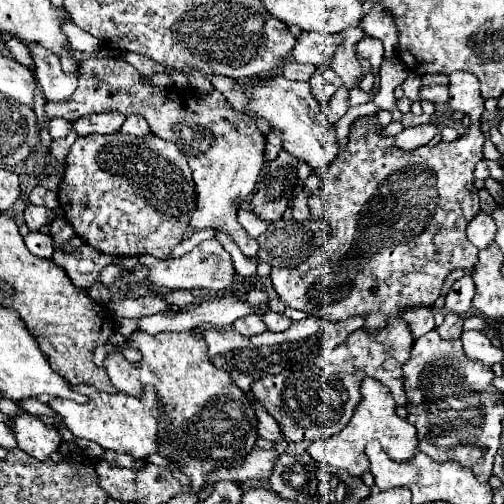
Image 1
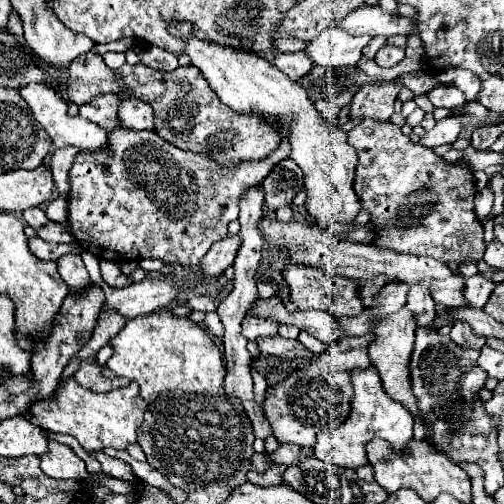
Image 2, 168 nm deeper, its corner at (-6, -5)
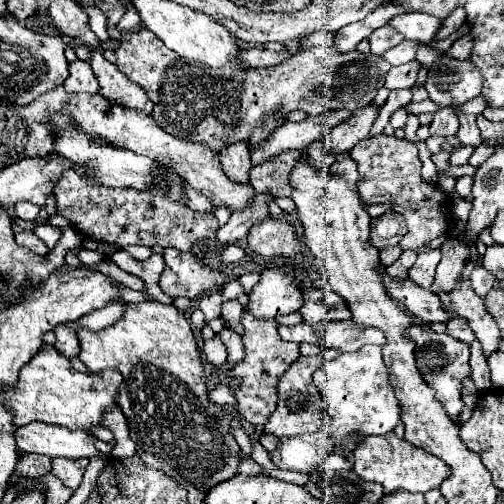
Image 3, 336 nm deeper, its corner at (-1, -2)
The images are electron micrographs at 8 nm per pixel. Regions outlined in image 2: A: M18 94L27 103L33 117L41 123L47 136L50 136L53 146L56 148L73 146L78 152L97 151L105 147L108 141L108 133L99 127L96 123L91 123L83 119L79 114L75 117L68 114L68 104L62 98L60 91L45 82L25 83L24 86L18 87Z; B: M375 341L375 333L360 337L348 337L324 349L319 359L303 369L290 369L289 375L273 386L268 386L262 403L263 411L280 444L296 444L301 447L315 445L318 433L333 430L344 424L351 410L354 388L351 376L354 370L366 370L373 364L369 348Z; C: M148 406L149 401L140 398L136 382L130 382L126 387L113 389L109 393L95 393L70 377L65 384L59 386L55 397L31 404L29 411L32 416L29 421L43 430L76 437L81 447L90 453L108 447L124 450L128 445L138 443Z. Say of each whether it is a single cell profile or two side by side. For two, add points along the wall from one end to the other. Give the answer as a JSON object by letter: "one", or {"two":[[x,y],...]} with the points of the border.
{"A":"one","B":"one","C":"one"}

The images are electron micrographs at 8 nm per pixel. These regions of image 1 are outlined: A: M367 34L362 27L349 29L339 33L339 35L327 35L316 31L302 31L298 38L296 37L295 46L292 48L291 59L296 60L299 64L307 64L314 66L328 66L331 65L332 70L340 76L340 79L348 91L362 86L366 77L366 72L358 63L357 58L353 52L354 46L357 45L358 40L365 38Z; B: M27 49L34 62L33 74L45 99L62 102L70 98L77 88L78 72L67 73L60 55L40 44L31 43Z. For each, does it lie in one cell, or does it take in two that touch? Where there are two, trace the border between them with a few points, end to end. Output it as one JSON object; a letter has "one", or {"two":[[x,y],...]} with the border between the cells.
{"A":{"two":[[338,35],[344,40],[335,49],[331,64]]},"B":"one"}

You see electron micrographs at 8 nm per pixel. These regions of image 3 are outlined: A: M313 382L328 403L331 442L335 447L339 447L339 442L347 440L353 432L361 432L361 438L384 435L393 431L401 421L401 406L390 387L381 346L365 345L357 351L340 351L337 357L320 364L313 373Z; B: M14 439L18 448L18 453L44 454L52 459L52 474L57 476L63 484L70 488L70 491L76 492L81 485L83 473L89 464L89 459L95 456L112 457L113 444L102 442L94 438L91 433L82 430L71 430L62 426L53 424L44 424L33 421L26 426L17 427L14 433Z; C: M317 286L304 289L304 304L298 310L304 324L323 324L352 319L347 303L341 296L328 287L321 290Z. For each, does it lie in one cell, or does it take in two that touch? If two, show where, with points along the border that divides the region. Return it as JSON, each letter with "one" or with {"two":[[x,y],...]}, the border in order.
{"A":"one","B":{"two":[[51,458],[78,459],[86,457],[88,459]]},"C":"one"}

